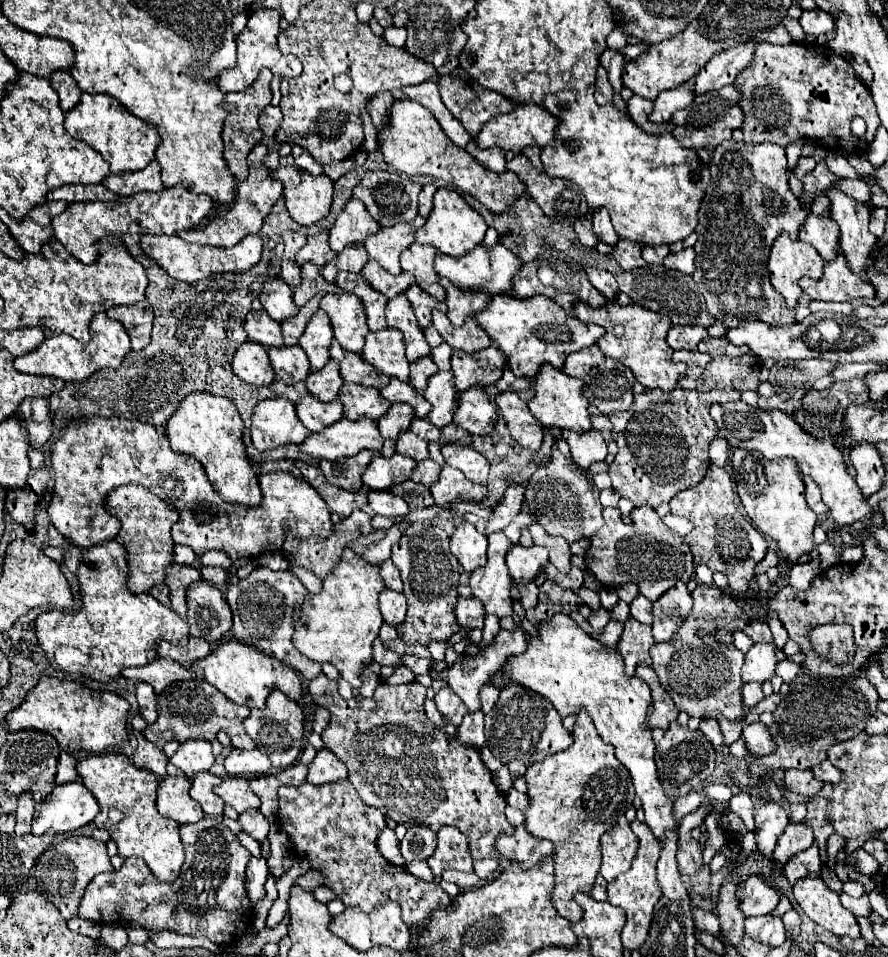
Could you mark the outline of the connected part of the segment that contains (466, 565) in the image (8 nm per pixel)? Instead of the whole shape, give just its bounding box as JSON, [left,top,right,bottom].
[450,522,486,574]

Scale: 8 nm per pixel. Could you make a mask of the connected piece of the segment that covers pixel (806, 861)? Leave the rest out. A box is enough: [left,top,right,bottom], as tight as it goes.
[784,842,822,884]

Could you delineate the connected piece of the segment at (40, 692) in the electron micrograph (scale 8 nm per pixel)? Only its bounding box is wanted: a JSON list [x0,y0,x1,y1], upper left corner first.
[6,676,129,754]

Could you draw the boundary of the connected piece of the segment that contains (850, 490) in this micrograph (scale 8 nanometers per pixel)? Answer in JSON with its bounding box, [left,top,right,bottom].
[710,400,872,526]

